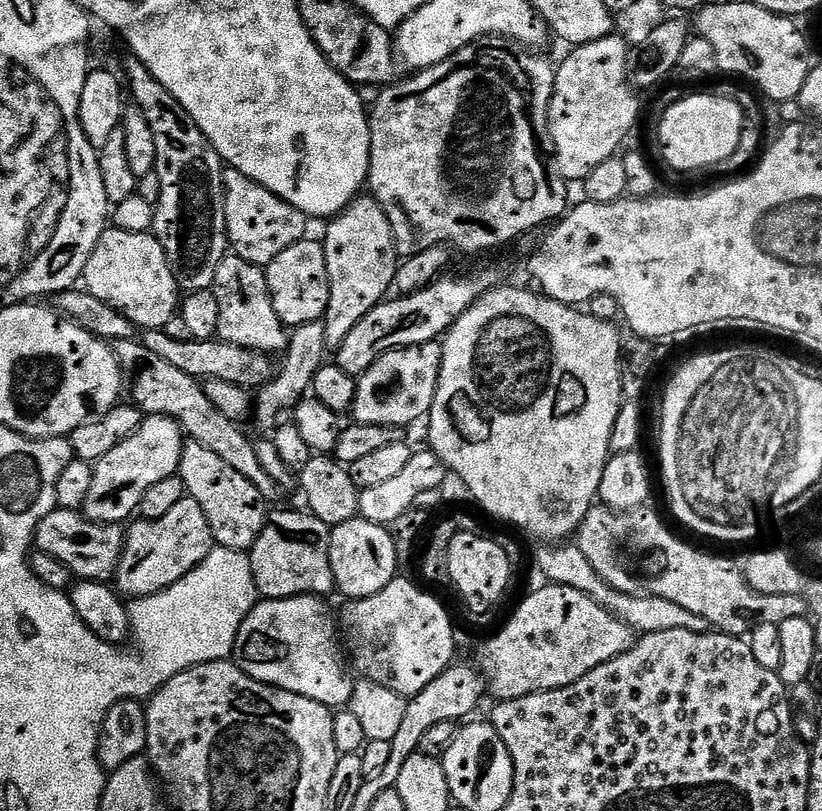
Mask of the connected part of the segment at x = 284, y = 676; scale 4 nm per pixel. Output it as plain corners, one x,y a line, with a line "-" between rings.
291,596
285,600
261,599
238,630
234,662
247,676
258,682
314,698
314,702
322,702
333,710
343,709
351,701
354,680
348,677
349,669
338,639
338,620
334,612
332,616
328,609
328,602
318,596

